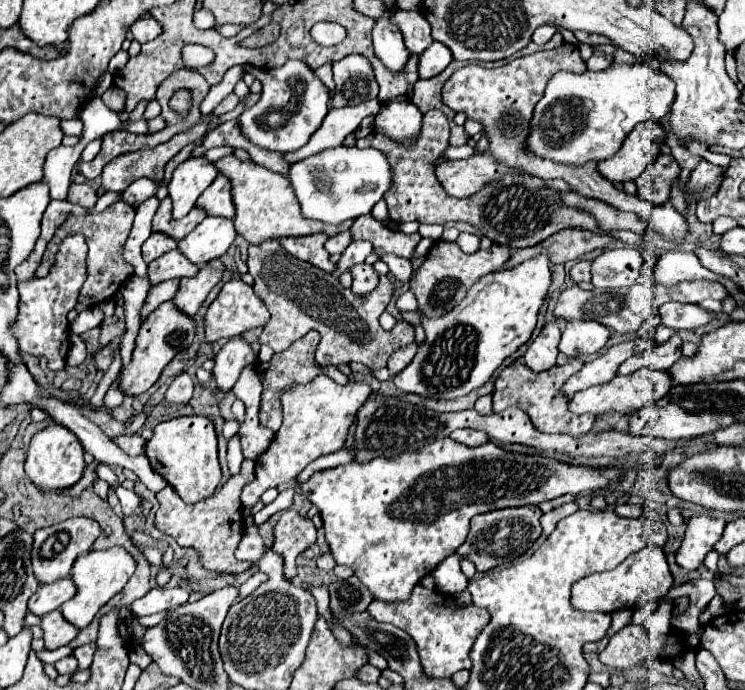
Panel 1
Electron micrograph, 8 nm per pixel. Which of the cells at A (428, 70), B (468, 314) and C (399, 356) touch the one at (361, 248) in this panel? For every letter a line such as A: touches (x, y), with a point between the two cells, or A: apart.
A: apart
B: apart
C: apart

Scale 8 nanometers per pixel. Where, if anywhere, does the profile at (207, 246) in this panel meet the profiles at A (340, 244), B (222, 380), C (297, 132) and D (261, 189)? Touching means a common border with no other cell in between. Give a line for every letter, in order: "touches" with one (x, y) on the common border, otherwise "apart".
A: apart
B: apart
C: apart
D: touches (234, 227)

